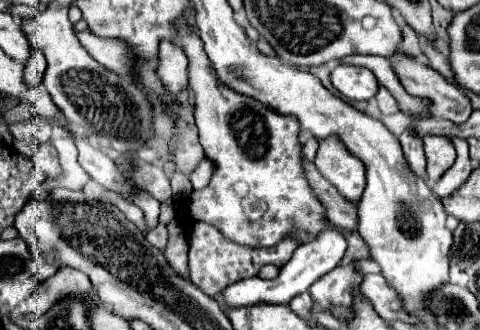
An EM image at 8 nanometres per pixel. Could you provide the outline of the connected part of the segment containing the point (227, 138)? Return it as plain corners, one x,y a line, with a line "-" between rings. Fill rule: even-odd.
193,28
179,30
183,52
189,58
187,70
189,86
195,94
195,124
199,128
199,140
207,160
211,160
215,166
211,182
203,190
191,192
183,202
183,208
187,204
187,210
193,220
203,220
219,228
219,232
225,238
245,246
275,246
287,236
295,238
299,244
315,240
315,236
319,236
319,232
325,228
327,214
323,204
319,204
315,192
311,192
307,178
303,176
299,120
295,120
295,116
283,116
279,112
273,112
271,108
259,104
257,100
251,100
249,96
237,94
231,88
223,88
223,84
215,78
215,72
203,50
203,42
197,36
197,30

